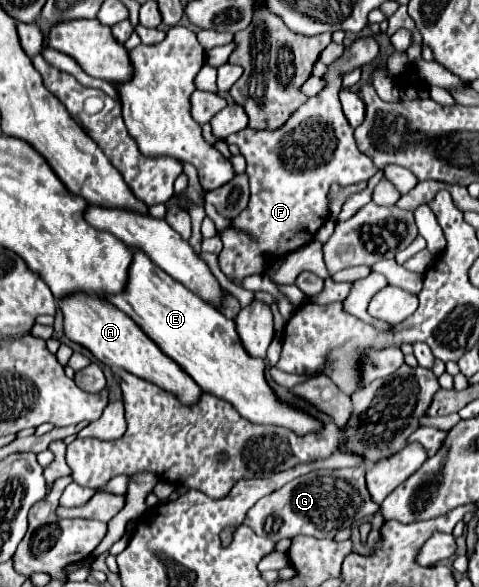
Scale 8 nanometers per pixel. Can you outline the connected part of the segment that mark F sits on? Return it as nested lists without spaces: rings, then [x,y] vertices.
[[[364,37],[352,43],[350,49],[346,49],[344,57],[340,57],[334,65],[330,65],[328,75],[324,81],[328,87],[318,93],[316,97],[310,97],[290,119],[286,125],[282,125],[276,131],[254,131],[250,127],[230,135],[226,143],[236,143],[242,157],[246,159],[246,175],[250,179],[250,201],[248,207],[230,221],[230,225],[222,231],[218,231],[224,247],[218,255],[218,265],[222,273],[232,281],[234,285],[240,285],[244,277],[248,275],[262,275],[268,265],[272,265],[276,259],[286,257],[288,253],[304,247],[310,243],[316,235],[316,231],[324,225],[324,221],[330,215],[330,199],[328,189],[332,183],[338,183],[340,187],[348,187],[354,183],[368,181],[372,175],[376,175],[374,163],[366,155],[362,155],[354,143],[354,129],[346,123],[346,117],[340,109],[338,91],[342,89],[340,75],[346,71],[352,71],[356,67],[362,67],[378,55],[378,43],[374,37]]]

